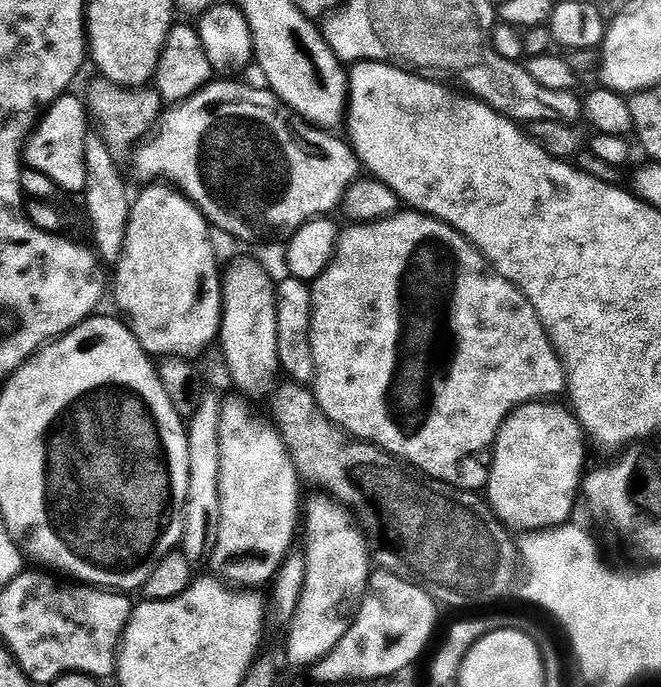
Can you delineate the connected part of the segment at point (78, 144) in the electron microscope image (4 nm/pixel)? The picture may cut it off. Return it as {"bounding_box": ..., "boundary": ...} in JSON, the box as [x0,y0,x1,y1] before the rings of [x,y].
{"bounding_box":[26,94,90,193],"boundary":[[[65,94],[41,115],[26,141],[26,164],[31,171],[46,174],[57,189],[83,193],[86,186],[86,138],[90,134],[90,113],[85,101]]]}

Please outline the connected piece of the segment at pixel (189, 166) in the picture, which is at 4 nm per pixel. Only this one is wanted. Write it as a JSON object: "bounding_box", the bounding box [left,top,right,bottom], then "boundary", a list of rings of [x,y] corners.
{"bounding_box":[134,78,276,242],"boundary":[[[236,78],[213,79],[198,94],[169,107],[155,125],[150,139],[135,149],[134,157],[137,174],[148,180],[144,182],[167,182],[175,186],[204,215],[213,229],[221,228],[228,236],[242,242],[252,242],[252,232],[248,232],[248,228],[240,228],[240,220],[228,220],[228,216],[224,216],[224,212],[220,212],[220,208],[216,208],[208,196],[204,196],[204,188],[200,188],[200,176],[196,176],[196,144],[200,144],[200,136],[204,136],[204,128],[208,128],[208,120],[212,120],[212,116],[240,112],[240,116],[268,116],[268,120],[272,120],[272,99],[276,93],[264,86],[255,88],[252,84],[240,82]]]}

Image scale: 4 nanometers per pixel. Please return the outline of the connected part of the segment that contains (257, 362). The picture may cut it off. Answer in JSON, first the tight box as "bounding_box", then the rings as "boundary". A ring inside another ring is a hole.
{"bounding_box":[218,260,278,388],"boundary":[[[240,260],[222,276],[224,306],[220,318],[218,348],[224,351],[228,372],[240,388],[256,388],[268,375],[277,371],[278,324],[276,318],[276,284],[256,260]]]}

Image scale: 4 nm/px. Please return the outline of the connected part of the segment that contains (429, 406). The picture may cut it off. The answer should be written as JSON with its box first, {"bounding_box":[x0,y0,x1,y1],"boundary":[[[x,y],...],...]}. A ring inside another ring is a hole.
{"bounding_box":[310,210,565,482],"boundary":[[[397,210],[368,224],[353,223],[345,232],[343,229],[339,233],[336,252],[333,253],[328,268],[311,285],[311,290],[310,346],[314,350],[314,391],[318,406],[349,436],[368,446],[377,444],[378,447],[385,448],[390,455],[405,460],[400,462],[405,465],[413,464],[408,466],[437,482],[456,482],[460,476],[460,463],[483,448],[491,449],[504,421],[520,405],[565,395],[564,368],[561,367],[538,314],[532,309],[528,299],[507,278],[497,274],[468,239],[435,216],[425,216],[415,210]]]}

